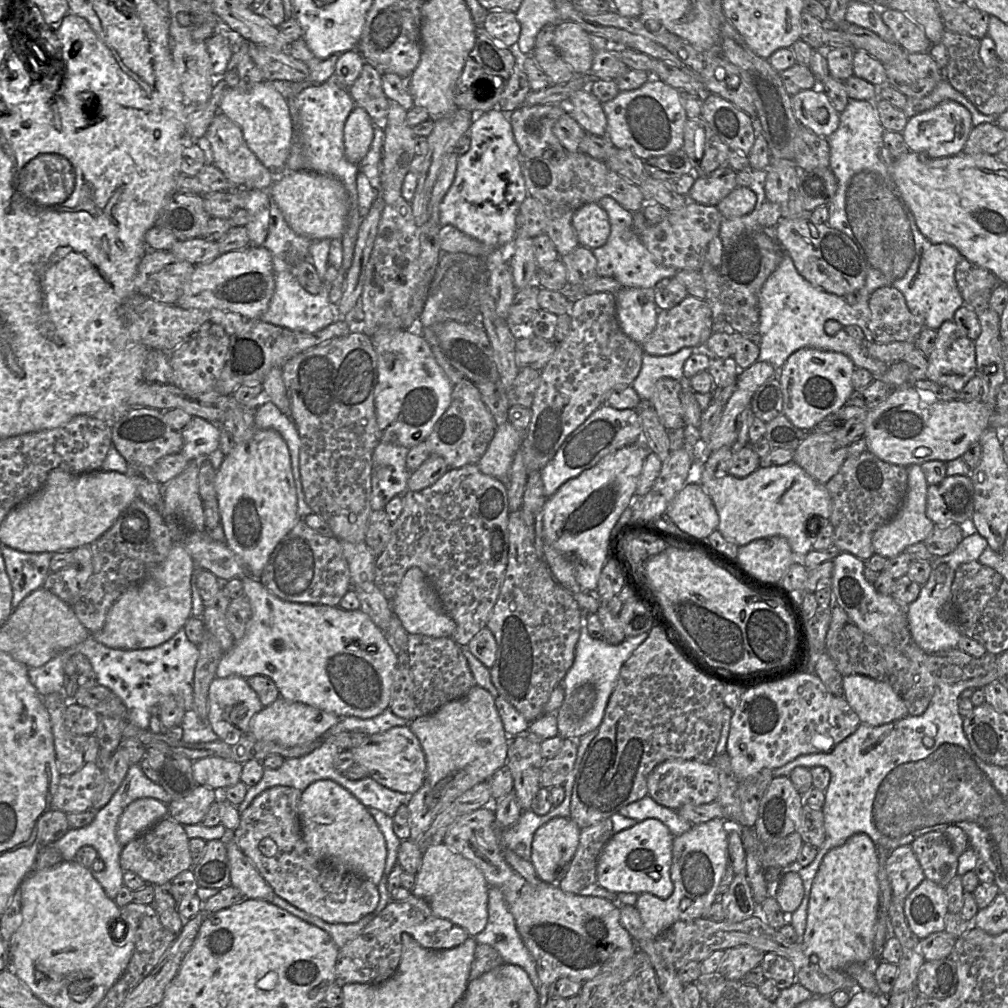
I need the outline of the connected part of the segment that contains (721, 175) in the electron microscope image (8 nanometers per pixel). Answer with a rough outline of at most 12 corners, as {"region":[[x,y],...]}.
{"region":[[723,165],[696,178],[687,199],[717,206],[738,186]]}

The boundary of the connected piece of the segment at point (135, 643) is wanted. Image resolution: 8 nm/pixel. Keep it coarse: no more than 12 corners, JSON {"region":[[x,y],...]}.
{"region":[[179,543],[90,634],[110,648],[162,644],[192,614],[196,566]]}

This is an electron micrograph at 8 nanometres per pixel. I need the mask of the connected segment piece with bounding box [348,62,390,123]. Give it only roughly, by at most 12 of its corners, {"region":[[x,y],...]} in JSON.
{"region":[[365,62],[348,91],[375,123],[390,100],[382,73]]}

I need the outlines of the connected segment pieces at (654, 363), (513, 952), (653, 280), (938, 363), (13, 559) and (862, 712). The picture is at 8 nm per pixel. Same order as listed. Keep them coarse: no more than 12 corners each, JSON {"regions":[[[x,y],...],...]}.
{"regions":[[[683,348],[667,356],[644,353],[632,384],[642,403],[650,402],[661,378],[679,381],[684,364],[705,348]],[[489,888],[488,921],[474,938],[523,968],[539,994],[535,960],[502,891]],[[605,196],[610,235],[592,249],[596,275],[652,288],[679,270],[658,264],[633,212]],[[953,319],[937,329],[926,379],[959,392],[975,342]],[[1,544],[12,608],[42,587],[54,553]],[[848,675],[843,697],[863,724],[909,715],[886,682]]]}

